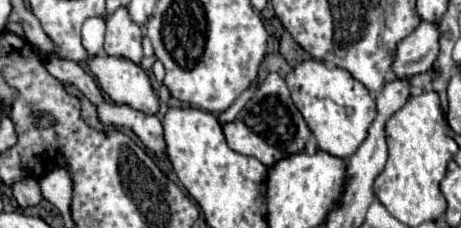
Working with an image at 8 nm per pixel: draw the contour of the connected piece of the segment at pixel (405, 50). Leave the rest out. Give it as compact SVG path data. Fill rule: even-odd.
M422 22L410 36L406 36L400 42L392 66L394 76L398 78L414 76L432 68L438 56L438 38L440 38L440 30L436 30L436 26L438 24L434 22Z

